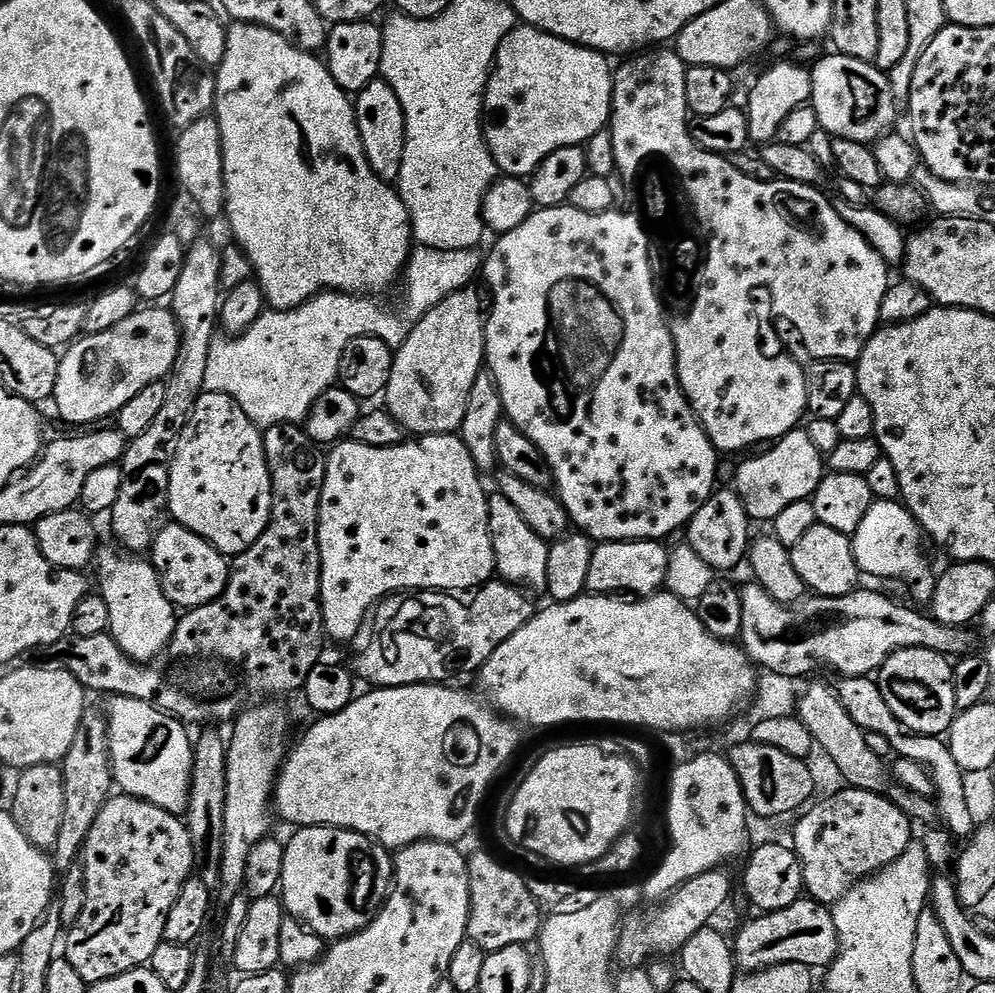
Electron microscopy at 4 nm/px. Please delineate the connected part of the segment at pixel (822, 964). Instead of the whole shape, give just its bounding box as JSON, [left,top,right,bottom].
[734,898,840,973]

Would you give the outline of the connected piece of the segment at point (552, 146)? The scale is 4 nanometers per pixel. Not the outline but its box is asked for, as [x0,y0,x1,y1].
[482,26,614,177]

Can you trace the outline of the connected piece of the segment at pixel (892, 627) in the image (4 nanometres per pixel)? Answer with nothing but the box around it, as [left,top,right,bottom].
[738,582,972,678]

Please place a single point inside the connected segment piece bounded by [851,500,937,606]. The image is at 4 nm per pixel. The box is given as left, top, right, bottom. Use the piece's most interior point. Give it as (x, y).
(888, 543)

